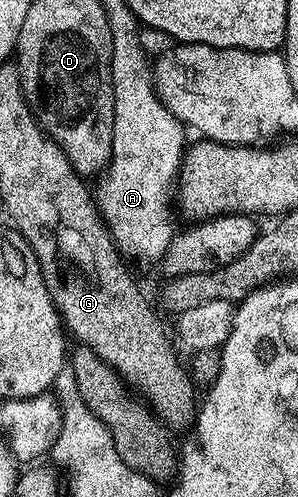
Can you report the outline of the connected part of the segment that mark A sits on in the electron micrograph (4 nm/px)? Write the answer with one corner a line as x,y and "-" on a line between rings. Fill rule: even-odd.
115,32
110,70
114,84
114,130
110,164
115,169
109,175
109,187
101,184
97,186
98,209
110,228
109,236
119,250
158,263
176,236
176,228
170,223
168,215
168,201
170,199
171,202
172,184
184,155
184,126
154,92
148,61
146,65
142,58
142,45
132,34

